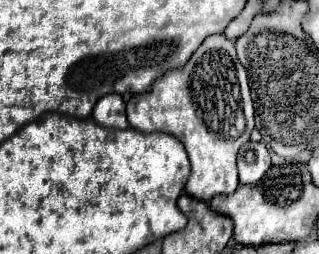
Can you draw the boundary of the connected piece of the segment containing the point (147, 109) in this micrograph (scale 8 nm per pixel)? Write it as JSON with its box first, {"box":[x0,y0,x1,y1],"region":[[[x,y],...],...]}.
{"box":[127,35,253,201],"region":[[[209,35],[183,69],[169,69],[145,93],[127,103],[129,125],[137,131],[163,131],[175,135],[187,149],[191,175],[185,191],[201,201],[233,193],[237,181],[237,151],[249,141],[253,123],[253,99],[247,71],[237,59],[235,41],[225,35]]]}

